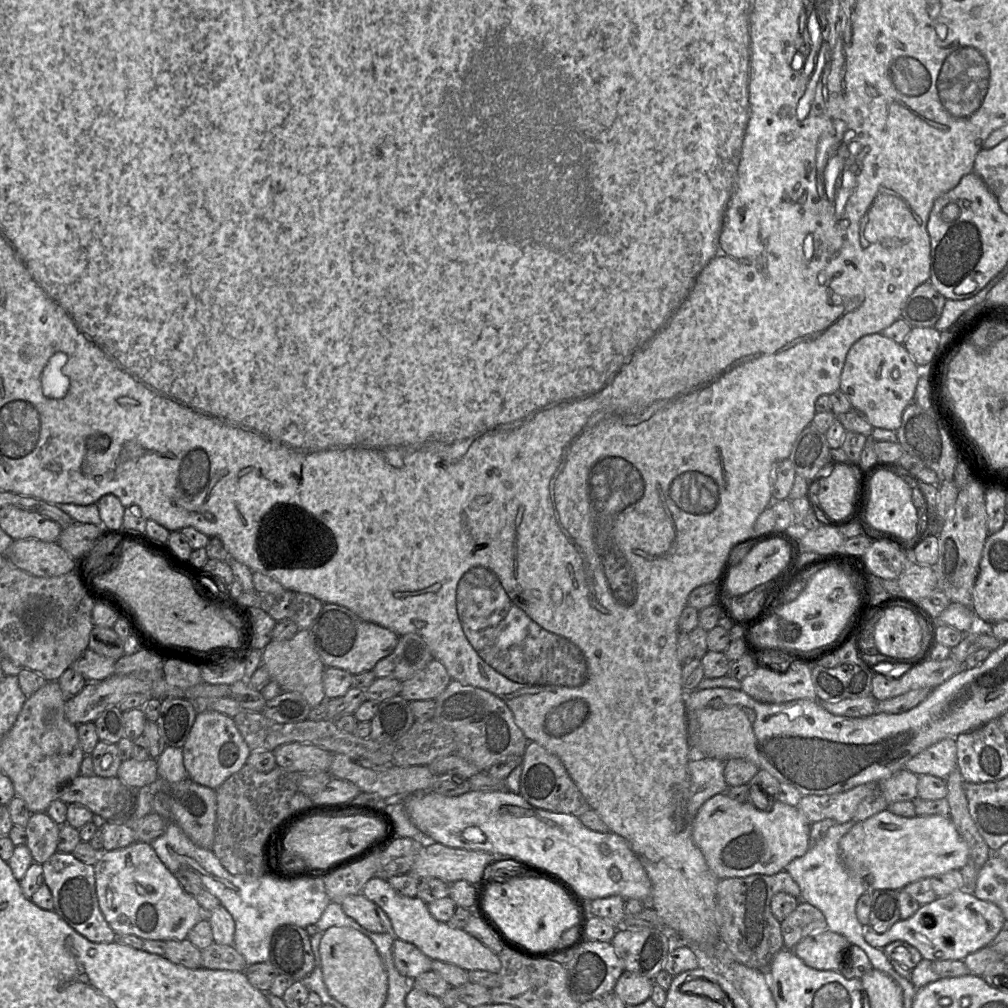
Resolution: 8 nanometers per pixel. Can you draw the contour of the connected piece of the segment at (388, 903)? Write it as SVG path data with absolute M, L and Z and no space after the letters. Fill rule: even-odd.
M373 877L362 889L361 894L377 904L389 917L395 938L412 943L431 960L454 964L467 972L488 971L499 973L499 956L463 929L451 927L448 923L436 920L428 910L428 904L418 897L407 897L398 893L388 881Z

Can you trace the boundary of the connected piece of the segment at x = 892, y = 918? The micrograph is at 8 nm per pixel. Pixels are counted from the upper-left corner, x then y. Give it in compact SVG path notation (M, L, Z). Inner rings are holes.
M878 889L875 891L866 891L871 892L871 907L869 914L869 923L868 927L876 933L886 932L894 923L900 920L900 909L899 909L899 900L898 900L898 891L893 889Z

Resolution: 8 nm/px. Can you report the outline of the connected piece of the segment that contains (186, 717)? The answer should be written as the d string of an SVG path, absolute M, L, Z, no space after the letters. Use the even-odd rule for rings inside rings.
M167 697L161 700L156 724L166 746L183 747L196 715L189 699Z

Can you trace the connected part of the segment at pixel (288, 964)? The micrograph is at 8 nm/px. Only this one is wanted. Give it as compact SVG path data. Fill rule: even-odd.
M280 926L271 938L269 962L279 975L293 982L310 975L315 968L315 958L305 928Z

